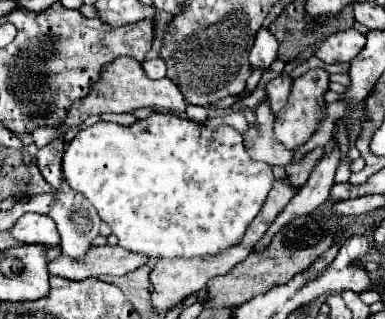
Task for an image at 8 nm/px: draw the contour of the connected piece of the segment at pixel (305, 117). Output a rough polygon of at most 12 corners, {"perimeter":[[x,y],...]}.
{"perimeter":[[310,69],[294,81],[277,113],[276,137],[304,145],[322,119],[328,73]]}

